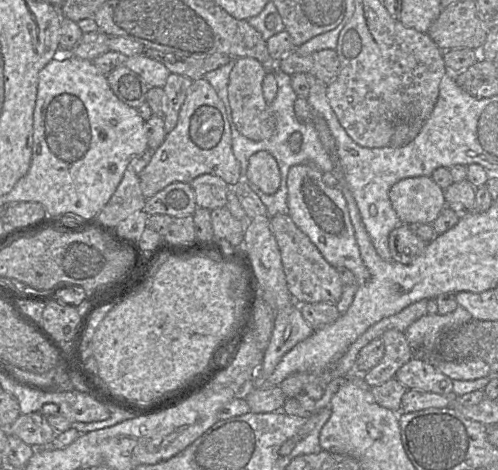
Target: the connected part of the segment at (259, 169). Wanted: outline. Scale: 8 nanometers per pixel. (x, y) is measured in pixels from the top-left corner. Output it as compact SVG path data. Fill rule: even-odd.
M257 151L250 156L245 178L265 194L274 194L281 181L275 158L267 151Z

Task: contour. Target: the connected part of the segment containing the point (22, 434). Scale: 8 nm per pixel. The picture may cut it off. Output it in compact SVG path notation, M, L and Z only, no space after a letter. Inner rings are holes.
M40 413L21 414L12 425L5 429L29 446L41 446L51 441L57 432Z

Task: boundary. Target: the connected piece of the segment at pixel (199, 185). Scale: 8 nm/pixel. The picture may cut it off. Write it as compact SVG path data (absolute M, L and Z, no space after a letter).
M203 174L190 182L197 207L214 210L225 207L230 186L220 177Z

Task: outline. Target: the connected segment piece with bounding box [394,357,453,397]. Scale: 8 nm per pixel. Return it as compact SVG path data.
M413 357L394 375L406 389L415 389L451 397L452 379L438 371L432 364Z

